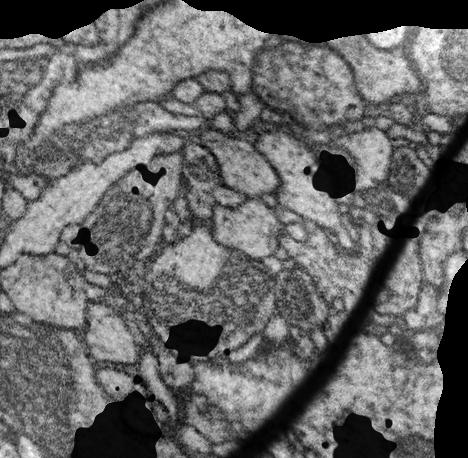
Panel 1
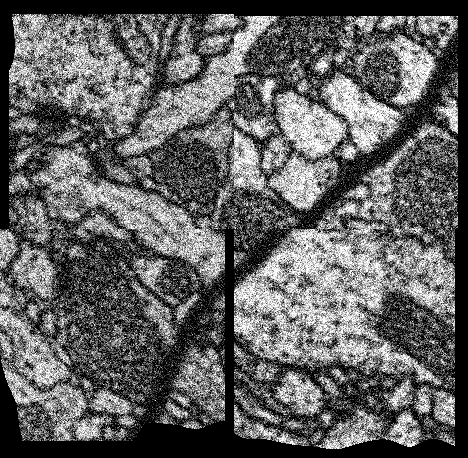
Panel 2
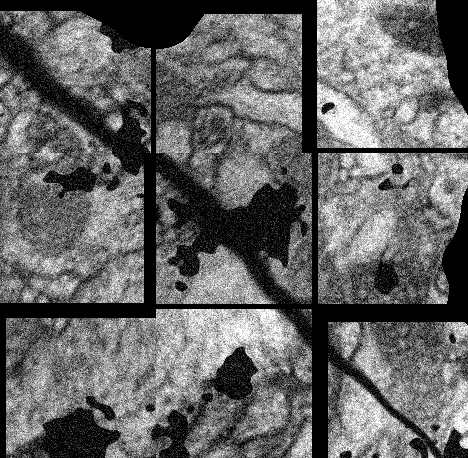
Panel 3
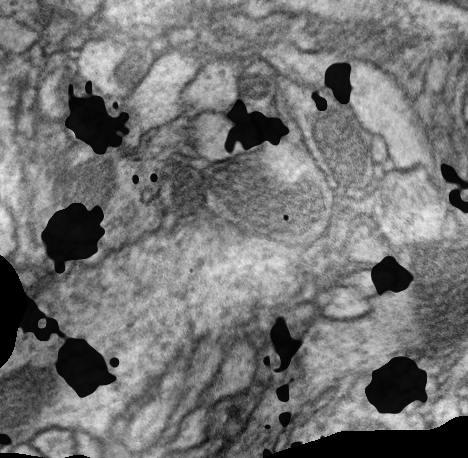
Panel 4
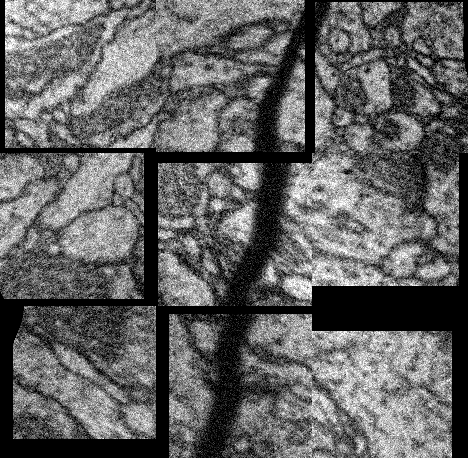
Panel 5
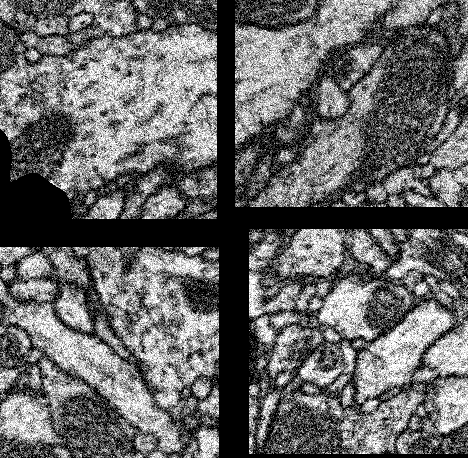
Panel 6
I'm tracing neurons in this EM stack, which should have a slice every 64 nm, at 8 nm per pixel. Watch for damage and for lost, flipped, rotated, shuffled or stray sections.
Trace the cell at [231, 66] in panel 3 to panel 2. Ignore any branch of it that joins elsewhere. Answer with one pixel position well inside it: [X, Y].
[209, 45]

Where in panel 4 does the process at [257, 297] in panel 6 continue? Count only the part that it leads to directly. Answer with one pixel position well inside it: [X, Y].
[6, 33]

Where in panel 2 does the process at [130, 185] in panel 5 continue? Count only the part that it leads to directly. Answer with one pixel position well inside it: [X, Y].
[140, 166]

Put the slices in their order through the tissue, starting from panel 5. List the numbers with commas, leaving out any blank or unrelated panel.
5, 1, 4, 3, 6, 2

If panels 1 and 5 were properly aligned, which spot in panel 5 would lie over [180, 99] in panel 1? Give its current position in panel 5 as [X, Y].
[226, 46]

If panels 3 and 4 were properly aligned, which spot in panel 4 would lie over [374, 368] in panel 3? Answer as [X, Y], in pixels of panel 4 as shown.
[391, 313]

